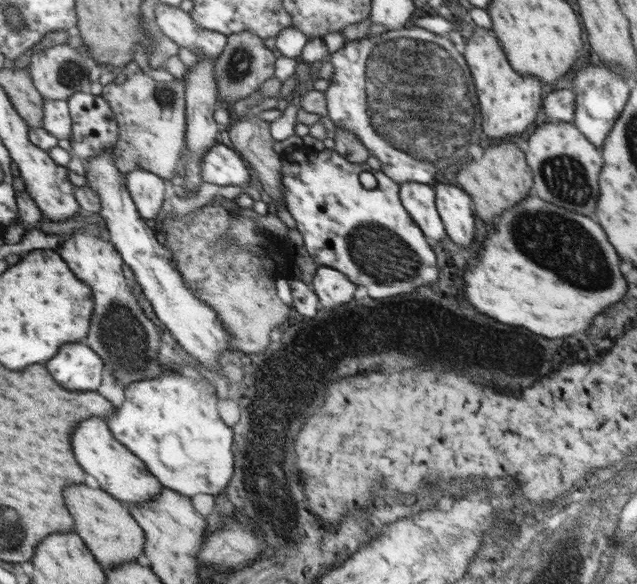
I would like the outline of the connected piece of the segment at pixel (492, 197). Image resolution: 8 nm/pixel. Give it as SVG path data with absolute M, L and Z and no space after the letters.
M501 142L497 146L489 146L483 151L481 158L467 160L457 170L457 184L463 186L463 190L467 190L471 198L475 198L475 214L479 214L481 220L489 222L503 208L519 202L531 188L531 170L525 161L523 152L515 144Z

